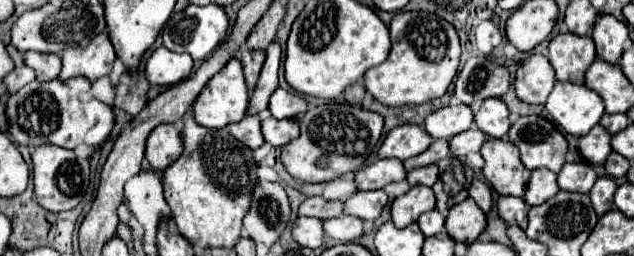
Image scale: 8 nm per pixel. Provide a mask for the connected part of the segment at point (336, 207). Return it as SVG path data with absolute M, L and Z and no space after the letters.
M310 196L302 202L298 214L300 216L314 216L320 220L338 218L344 214L344 202L330 202L330 200L324 200L320 196Z

